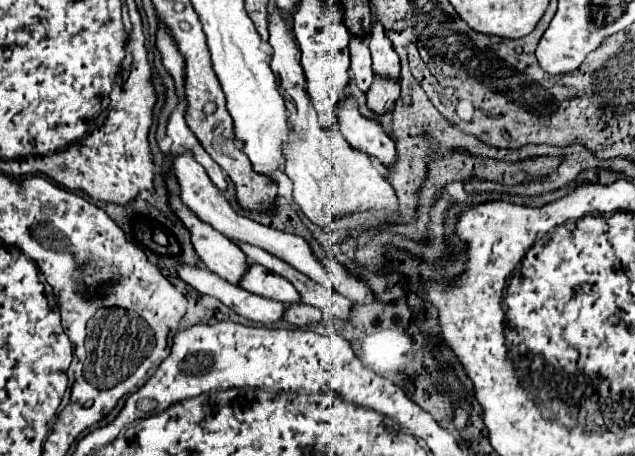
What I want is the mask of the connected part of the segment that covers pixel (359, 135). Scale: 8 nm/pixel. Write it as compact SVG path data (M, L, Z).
M346 97L338 107L340 119L340 133L344 139L358 151L364 151L368 157L378 159L384 167L392 167L396 163L396 145L394 141L382 131L380 121L364 119L358 113L352 97Z

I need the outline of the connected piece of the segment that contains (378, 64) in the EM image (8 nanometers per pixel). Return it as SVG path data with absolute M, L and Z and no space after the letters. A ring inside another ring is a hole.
M380 23L372 25L370 33L370 53L372 53L372 67L374 75L390 77L390 79L400 79L400 59L396 51L392 49L390 39L382 31Z

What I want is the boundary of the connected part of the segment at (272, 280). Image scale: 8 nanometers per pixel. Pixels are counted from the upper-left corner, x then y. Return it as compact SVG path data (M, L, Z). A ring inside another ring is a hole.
M250 263L250 267L246 269L246 275L240 279L238 285L242 285L242 289L246 289L250 293L256 293L256 295L280 301L280 303L298 303L300 301L296 287L288 279L284 279L276 273L270 273L266 267L256 265L256 263Z

